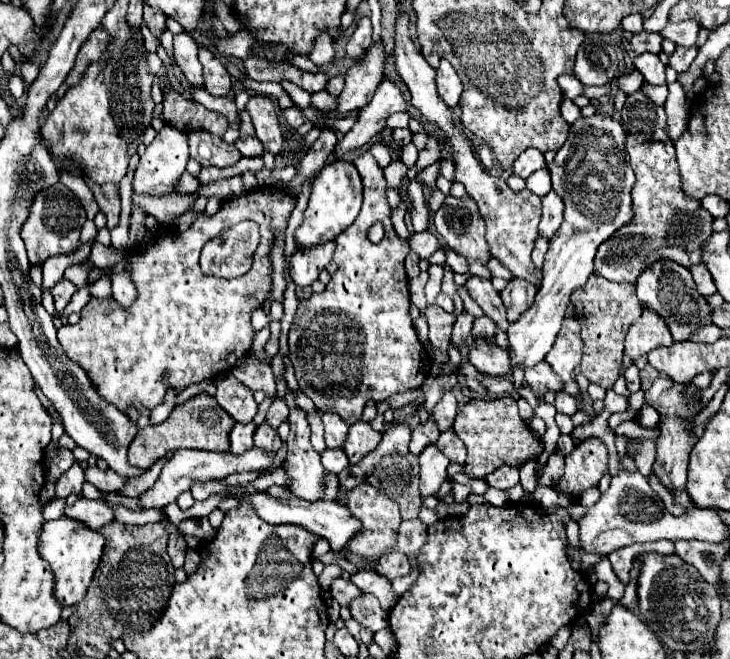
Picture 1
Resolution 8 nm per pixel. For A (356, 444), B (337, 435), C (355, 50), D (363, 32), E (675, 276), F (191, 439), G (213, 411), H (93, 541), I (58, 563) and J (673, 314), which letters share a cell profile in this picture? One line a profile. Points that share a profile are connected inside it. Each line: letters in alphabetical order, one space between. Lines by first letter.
A
B
C D
E J
F G
H I

